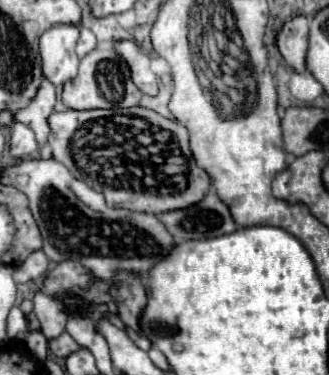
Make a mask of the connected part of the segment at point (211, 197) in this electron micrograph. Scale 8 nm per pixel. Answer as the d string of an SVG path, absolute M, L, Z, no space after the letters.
M213 189L189 209L177 209L169 213L159 213L157 219L169 229L175 241L187 239L207 239L233 233L237 229L227 205L217 197Z

